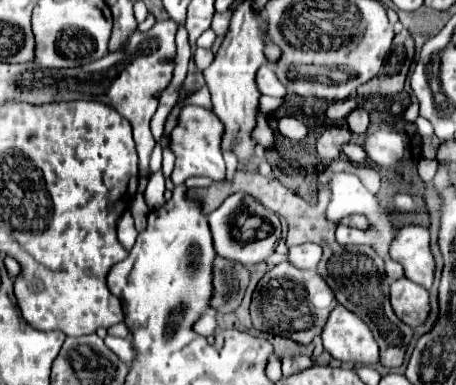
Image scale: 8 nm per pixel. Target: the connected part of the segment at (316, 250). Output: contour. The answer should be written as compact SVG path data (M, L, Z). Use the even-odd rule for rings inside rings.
M303 243L298 248L292 248L288 251L288 260L296 267L316 269L320 259L322 259L322 247L316 243Z

